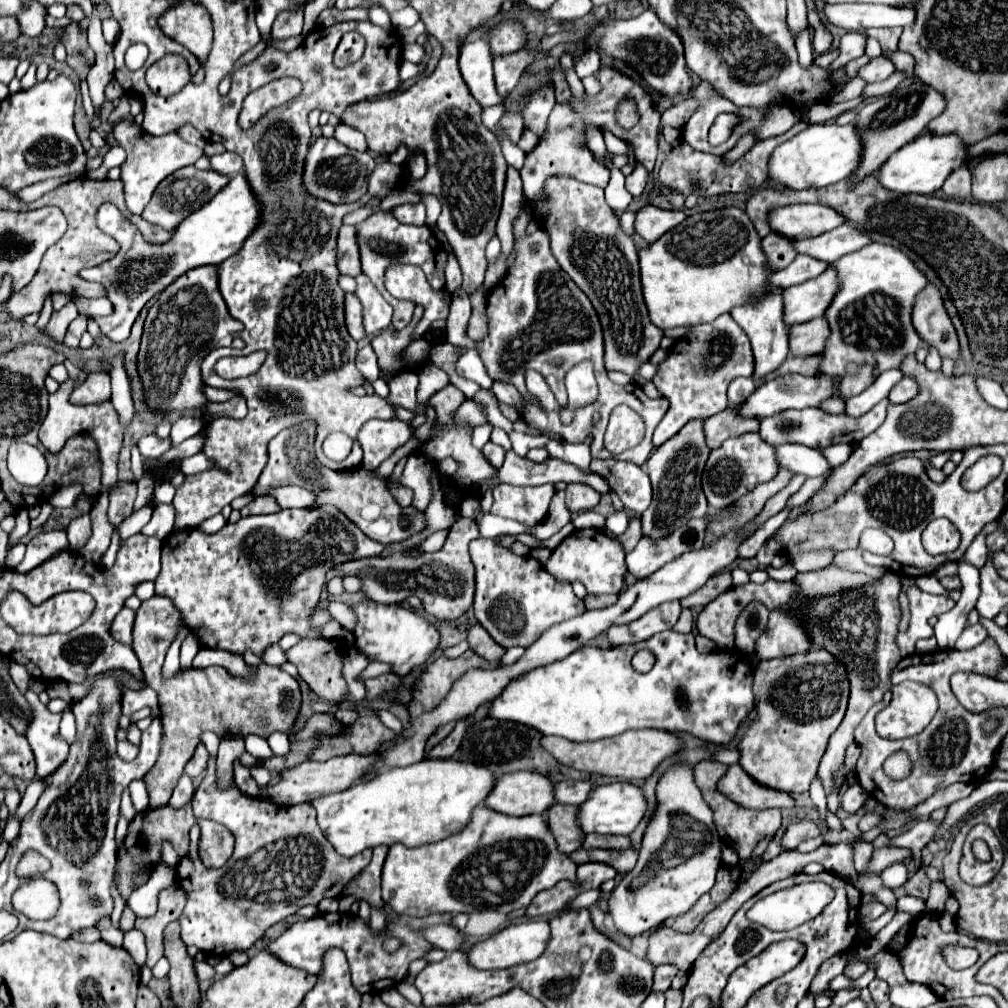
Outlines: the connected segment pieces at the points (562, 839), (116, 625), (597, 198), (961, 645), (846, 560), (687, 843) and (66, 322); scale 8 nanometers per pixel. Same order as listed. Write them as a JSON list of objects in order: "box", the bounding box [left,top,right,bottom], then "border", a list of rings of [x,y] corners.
[{"box":[548,804,584,854],"border":[[[554,804],[548,810],[548,824],[556,836],[560,852],[572,854],[574,850],[584,848],[584,832],[576,822],[576,814],[578,806],[568,806],[568,804]]]},{"box":[110,608,136,644],"border":[[[122,608],[118,612],[118,618],[114,618],[114,622],[112,622],[110,632],[122,644],[130,644],[132,642],[132,626],[134,626],[134,618],[136,618],[134,614],[136,612],[130,610],[130,608]]]},{"box":[538,176,664,386],"border":[[[552,176],[544,182],[546,214],[538,220],[550,236],[550,250],[560,268],[580,286],[594,304],[606,340],[606,368],[618,370],[634,378],[638,386],[646,386],[646,378],[638,376],[638,368],[658,350],[664,332],[652,326],[644,296],[640,290],[638,250],[632,238],[622,230],[618,216],[604,200],[604,190],[574,178]]]},{"box":[954,624,988,650],"border":[[[976,624],[976,626],[972,626],[972,628],[968,626],[968,628],[962,632],[962,636],[958,638],[954,650],[968,650],[968,648],[972,648],[972,646],[978,646],[986,636],[988,636],[988,632],[984,630],[982,624]]]},{"box":[834,550,888,578],"border":[[[846,550],[846,552],[840,552],[840,554],[836,554],[834,562],[840,564],[840,566],[844,566],[844,568],[848,568],[848,570],[852,570],[852,572],[864,572],[864,574],[876,576],[876,578],[880,578],[880,576],[884,576],[884,574],[888,572],[886,568],[866,564],[866,562],[862,560],[862,552],[860,552],[860,550]]]},{"box":[608,764,722,936],"border":[[[678,764],[668,768],[656,790],[658,808],[646,828],[638,864],[620,880],[608,902],[616,928],[626,936],[644,934],[666,918],[686,914],[712,890],[722,864],[722,840],[714,828],[712,812],[704,806],[702,794],[694,784],[692,766]]]},{"box":[44,300,79,342],"border":[[[70,300],[62,310],[58,310],[58,312],[52,314],[50,322],[48,322],[46,328],[44,328],[44,334],[52,336],[56,342],[62,342],[62,340],[64,340],[64,334],[66,334],[66,330],[68,330],[68,326],[70,326],[70,323],[76,316],[79,316],[78,309],[74,301]]]}]

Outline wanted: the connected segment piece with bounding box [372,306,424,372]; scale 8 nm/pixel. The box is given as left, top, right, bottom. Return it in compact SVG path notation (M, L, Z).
M416 306L414 318L412 318L412 322L410 322L408 328L404 328L404 330L400 330L400 332L384 330L382 334L378 334L378 336L372 340L372 348L374 348L376 356L378 356L378 366L380 366L382 370L400 372L400 370L406 366L404 352L406 352L406 348L414 342L412 330L418 326L422 314L424 314L424 308L422 308L422 306Z

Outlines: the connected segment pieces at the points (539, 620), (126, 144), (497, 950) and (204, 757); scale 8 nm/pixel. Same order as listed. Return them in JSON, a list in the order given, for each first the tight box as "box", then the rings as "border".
[{"box":[470,538,586,648],"border":[[[492,538],[472,540],[470,558],[476,568],[476,594],[472,604],[474,616],[478,624],[482,624],[504,648],[528,648],[540,638],[540,634],[544,634],[544,630],[548,630],[548,626],[576,618],[586,610],[584,602],[572,592],[570,584],[556,582],[536,558],[516,556]]]},{"box":[112,122,202,214],"border":[[[120,122],[118,128],[112,130],[116,142],[126,150],[128,158],[122,164],[122,176],[120,180],[124,182],[124,194],[126,194],[126,204],[128,210],[132,214],[142,214],[144,206],[150,202],[156,186],[172,172],[184,168],[184,166],[192,166],[200,156],[202,156],[202,148],[192,146],[184,140],[178,138],[178,134],[170,132],[164,136],[150,136],[146,134],[140,126],[136,126],[134,122]]]},{"box":[470,920,550,970],"border":[[[530,920],[530,922],[522,922],[522,924],[512,924],[512,926],[504,928],[502,932],[490,936],[488,940],[476,944],[470,952],[470,962],[484,970],[512,968],[512,966],[536,960],[540,954],[544,954],[548,942],[550,942],[550,926],[546,920]]]},{"box":[184,744,208,778],"border":[[[200,744],[192,756],[192,760],[186,764],[184,772],[190,776],[190,778],[196,778],[200,776],[204,770],[206,770],[206,764],[208,764],[208,750],[204,748],[204,744]]]}]

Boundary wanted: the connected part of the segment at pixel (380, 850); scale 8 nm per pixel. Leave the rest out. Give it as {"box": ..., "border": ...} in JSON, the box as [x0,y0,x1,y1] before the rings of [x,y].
{"box":[340,846,388,910],"border":[[[388,846],[374,848],[372,862],[348,884],[344,896],[340,898],[340,910],[348,910],[348,906],[354,900],[366,900],[374,908],[380,908],[382,906],[380,874],[382,874],[382,866],[384,866],[386,854],[388,854]]]}

